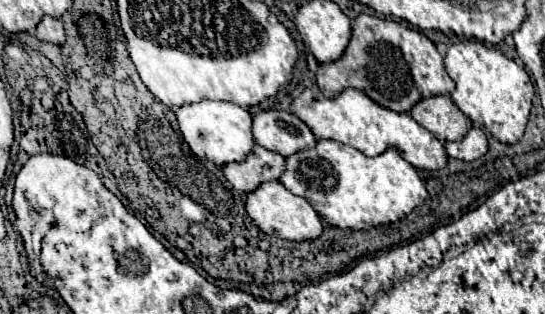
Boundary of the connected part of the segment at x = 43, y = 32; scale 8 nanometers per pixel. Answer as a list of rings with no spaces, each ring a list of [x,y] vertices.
[[[44,17],[44,19],[38,23],[34,35],[36,35],[40,41],[58,43],[58,45],[62,45],[64,39],[66,39],[62,21],[60,21],[60,19],[54,19],[54,17]]]

